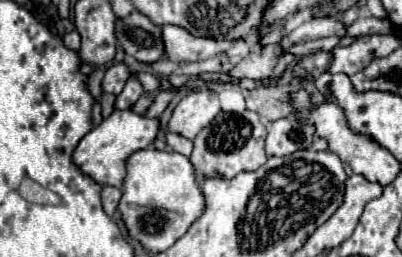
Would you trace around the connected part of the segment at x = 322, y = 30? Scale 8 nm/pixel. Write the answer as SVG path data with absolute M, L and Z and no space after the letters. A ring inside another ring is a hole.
M323 17L323 19L311 19L307 23L303 23L301 27L297 27L295 31L291 31L283 41L281 47L287 49L293 43L301 43L301 41L313 41L313 39L321 39L321 37L329 37L329 35L345 35L345 27L341 23L341 19L337 17Z

